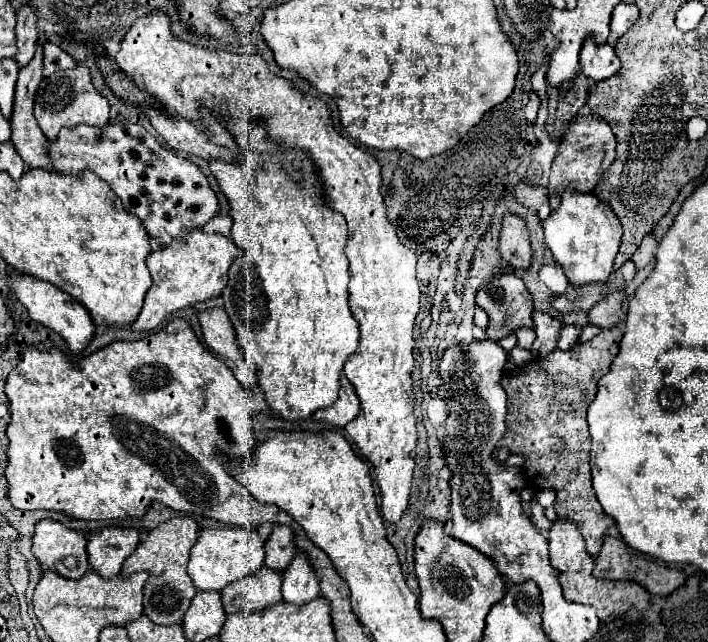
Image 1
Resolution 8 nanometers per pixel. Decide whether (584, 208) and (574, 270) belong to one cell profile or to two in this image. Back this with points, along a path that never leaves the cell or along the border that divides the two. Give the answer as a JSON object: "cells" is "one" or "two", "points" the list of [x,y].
{"cells":"one","points":[[583,244],[591,257]]}

